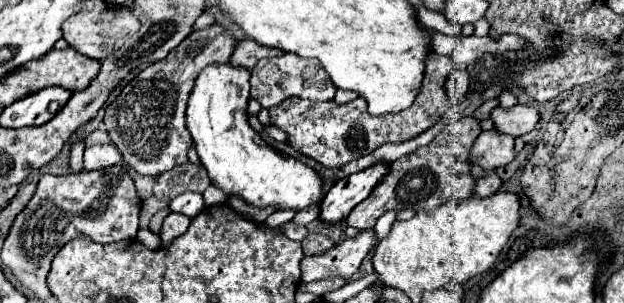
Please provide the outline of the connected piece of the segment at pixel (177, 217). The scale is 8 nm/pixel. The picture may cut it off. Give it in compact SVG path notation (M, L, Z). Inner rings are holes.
M171 213L163 221L163 227L161 227L161 245L167 245L167 241L183 235L187 231L189 223L191 223L191 217L181 215L181 213Z

